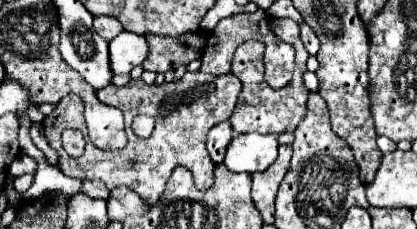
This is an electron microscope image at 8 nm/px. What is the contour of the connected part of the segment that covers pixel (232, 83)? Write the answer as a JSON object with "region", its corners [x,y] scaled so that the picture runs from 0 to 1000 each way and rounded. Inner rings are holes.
{"region":[[[448,314],[429,358],[391,358],[386,376],[357,376],[343,349],[314,349],[305,376],[252,376],[247,393],[233,393],[228,419],[261,463],[276,463],[300,507],[300,576],[305,576],[305,638],[295,655],[252,664],[237,655],[216,611],[201,520],[199,437],[185,410],[156,419],[137,472],[108,515],[108,603],[127,655],[141,672],[141,734],[156,769],[189,777],[189,786],[242,786],[257,803],[261,830],[281,812],[305,812],[319,838],[329,838],[348,882],[367,891],[386,865],[396,830],[396,795],[405,786],[410,751],[424,725],[444,725],[468,786],[472,830],[496,830],[511,812],[511,699],[496,672],[492,611],[496,576],[535,533],[549,524],[549,507],[564,480],[568,419],[578,402],[578,349],[564,323],[540,332],[501,332],[487,314]],[[333,498],[367,507],[376,524],[376,550],[367,568],[362,603],[333,603],[314,568],[314,524]],[[158,563],[192,568],[206,607],[206,655],[194,690],[170,690],[151,638],[146,638],[146,585]]]}

